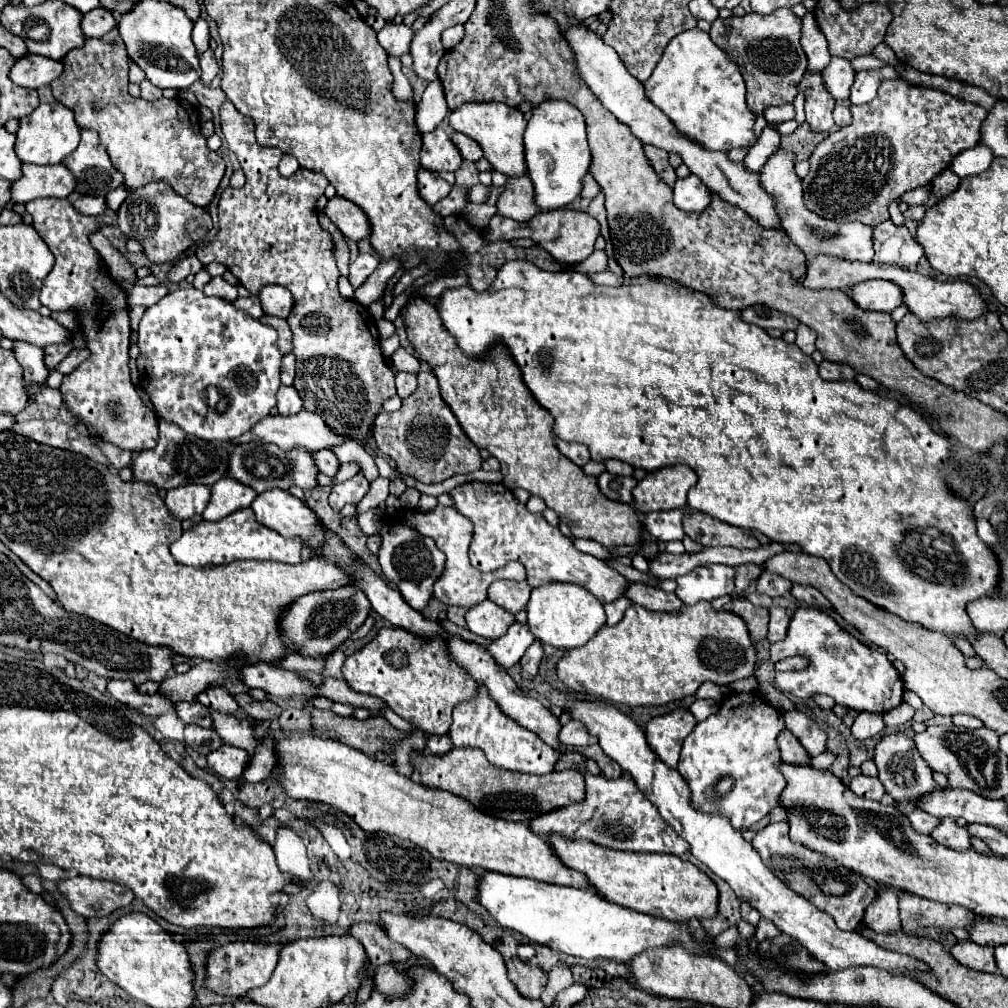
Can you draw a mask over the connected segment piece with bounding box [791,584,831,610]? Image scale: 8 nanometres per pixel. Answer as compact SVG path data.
M793 584L791 594L793 594L797 600L801 600L801 602L805 602L805 604L811 604L811 606L815 606L815 608L819 608L819 610L829 610L829 608L831 608L831 604L825 600L825 596L823 596L817 588L813 588L813 586Z

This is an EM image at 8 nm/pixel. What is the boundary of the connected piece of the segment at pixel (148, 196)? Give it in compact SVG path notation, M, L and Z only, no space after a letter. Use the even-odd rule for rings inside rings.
M151 182L133 192L129 192L127 200L117 210L119 228L127 238L135 238L143 242L143 252L155 264L171 262L179 258L191 244L197 244L205 238L205 234L213 228L211 216L207 210L191 204L183 196L179 196L165 182Z

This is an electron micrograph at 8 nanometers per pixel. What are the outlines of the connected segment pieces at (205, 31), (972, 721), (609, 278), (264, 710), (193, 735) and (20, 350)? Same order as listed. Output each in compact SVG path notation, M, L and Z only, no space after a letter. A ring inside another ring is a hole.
M199 18L193 28L193 42L197 48L197 54L201 56L209 48L209 24L205 18Z
M955 714L953 716L953 724L955 726L963 726L963 728L981 728L983 726L981 720L977 720L977 718L969 716L969 714Z
M603 270L599 274L591 274L589 276L593 284L599 284L599 286L619 286L621 284L621 278L617 278L613 272L609 270Z
M237 694L235 700L241 706L243 714L253 718L253 720L277 720L279 714L281 714L281 708L275 702L271 702L271 700L257 702L257 700L249 698L247 694Z
M187 724L185 726L185 744L191 746L195 752L207 756L209 752L217 750L223 742L219 740L219 734L215 730L207 730L197 724Z
M13 342L13 344L15 344L13 352L15 352L19 364L23 366L25 382L27 384L45 384L49 370L43 362L43 350L35 348L33 344L19 344L19 342Z

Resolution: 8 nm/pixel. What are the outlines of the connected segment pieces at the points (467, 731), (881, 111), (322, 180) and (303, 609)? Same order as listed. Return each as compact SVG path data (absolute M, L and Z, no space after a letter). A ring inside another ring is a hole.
M479 688L479 694L475 696L475 700L457 704L453 708L452 719L448 735L455 747L481 748L491 764L505 768L505 770L517 770L517 772L527 772L527 774L553 772L559 752L547 746L535 732L507 720L507 716L503 716L503 712L499 712L499 708L491 704L491 698L487 696L487 692L483 692L483 688Z
M901 78L882 81L877 98L861 106L851 106L851 110L853 122L829 134L815 146L809 158L809 174L803 178L803 200L807 210L819 214L821 218L841 224L857 220L867 226L877 226L889 220L889 204L893 200L913 188L929 184L937 174L949 168L951 160L959 152L975 148L981 140L979 132L987 116L987 110L979 104L965 102L935 88L915 86Z
M229 100L221 108L221 128L227 138L229 150L235 152L243 172L247 174L247 184L243 188L225 188L219 200L219 232L215 238L197 250L197 256L203 264L223 262L237 280L253 294L257 294L263 284L281 284L293 292L295 304L291 316L287 318L293 330L293 354L297 358L297 378L295 390L303 400L303 408L311 412L319 412L335 432L343 432L347 438L355 438L357 442L365 442L371 432L371 420L381 410L383 400L395 394L393 370L385 364L381 354L379 332L371 312L347 300L337 290L339 270L333 256L333 242L327 232L317 222L315 204L319 196L325 192L329 180L313 170L297 170L291 178L283 178L277 170L281 150L279 148L263 148L255 140L253 120L243 116Z
M355 586L311 592L307 596L301 596L285 610L285 614L281 616L281 636L291 650L309 656L321 656L331 652L335 646L343 644L349 638L349 634L353 634L365 622L369 612L371 604L367 596Z

